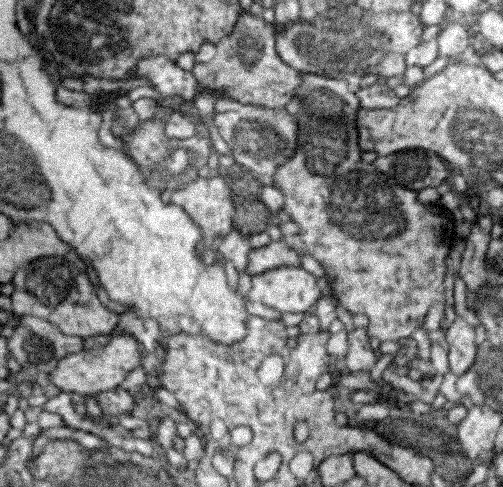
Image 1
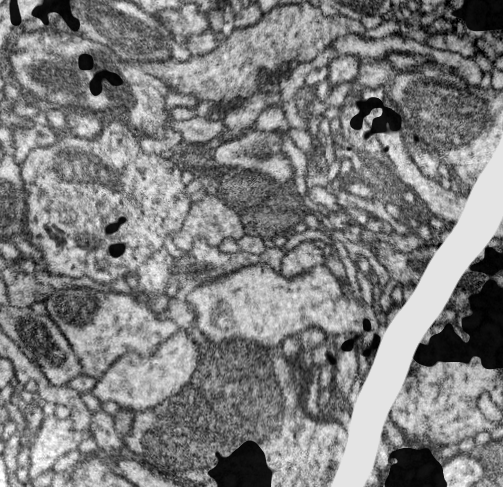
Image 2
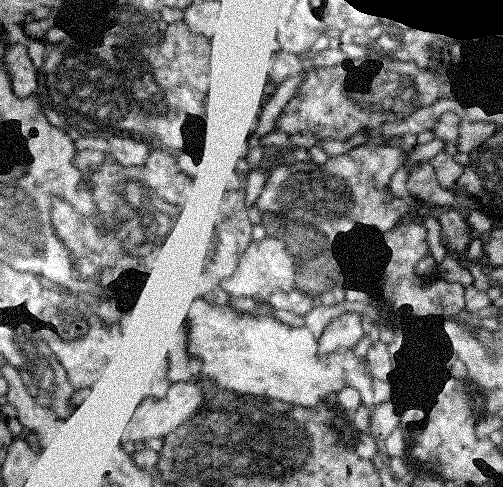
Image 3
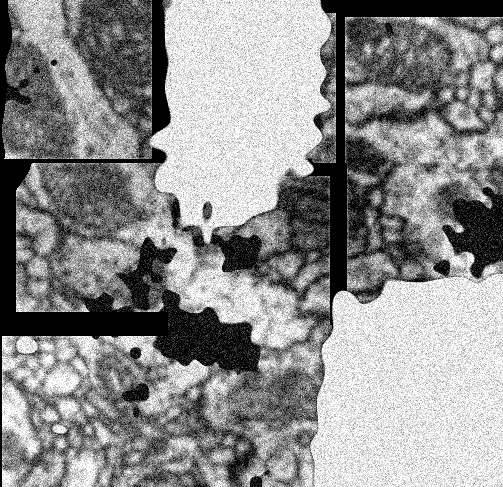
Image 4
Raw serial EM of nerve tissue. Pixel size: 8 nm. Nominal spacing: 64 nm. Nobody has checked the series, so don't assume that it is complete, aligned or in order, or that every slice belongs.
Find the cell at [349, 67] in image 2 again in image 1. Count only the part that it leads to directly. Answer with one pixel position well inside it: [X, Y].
[426, 53]

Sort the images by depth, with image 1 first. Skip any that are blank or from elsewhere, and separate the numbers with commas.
1, 4, 3, 2

